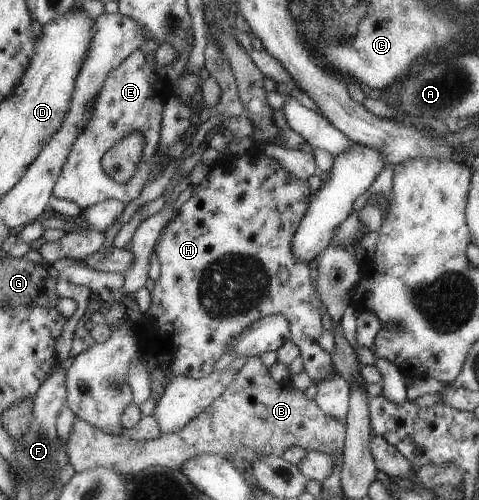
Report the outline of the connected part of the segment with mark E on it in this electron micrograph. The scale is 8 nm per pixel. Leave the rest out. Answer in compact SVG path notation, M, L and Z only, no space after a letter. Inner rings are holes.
M133 50L121 62L121 66L111 70L109 78L105 81L104 88L96 99L90 122L73 146L68 162L65 162L64 170L54 189L55 197L73 201L81 210L110 199L119 200L124 204L135 199L141 192L143 182L146 182L147 172L150 172L149 160L151 160L151 156L154 156L153 152L157 150L157 148L148 147L157 146L157 138L160 138L159 120L162 120L163 100L165 100L163 82L157 80L155 72L145 62L141 50ZM135 132L144 137L147 156L140 157L140 163L135 173L129 178L129 188L123 188L123 184L116 182L104 170L103 158L112 150L113 146L121 143L124 137Z

